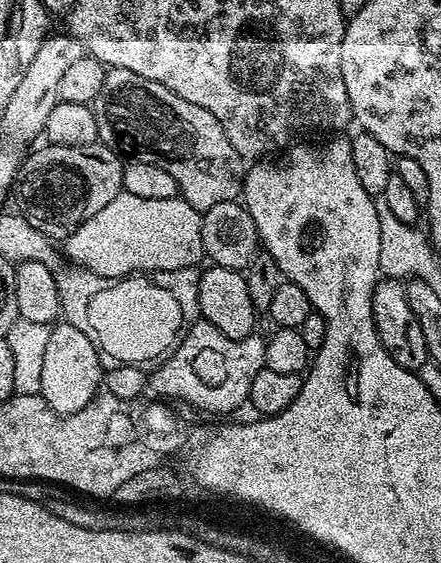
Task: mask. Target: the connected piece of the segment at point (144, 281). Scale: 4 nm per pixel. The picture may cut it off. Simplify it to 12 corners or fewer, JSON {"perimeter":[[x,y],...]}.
{"perimeter":[[159,272],[93,302],[105,349],[157,359],[179,324]]}

